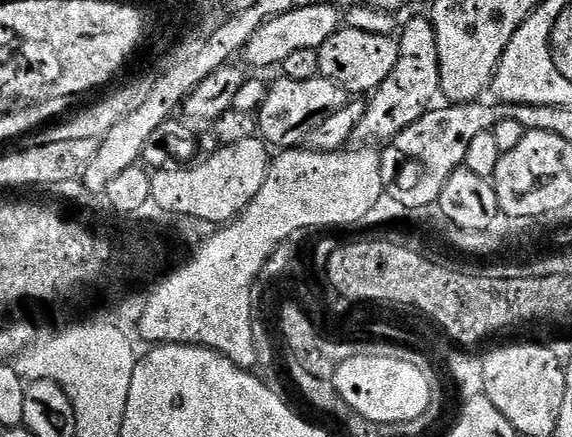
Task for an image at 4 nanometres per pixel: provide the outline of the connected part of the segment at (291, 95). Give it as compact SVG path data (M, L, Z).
M319 75L303 81L279 79L275 85L271 84L267 88L266 97L257 110L257 132L267 146L275 150L297 149L314 128L320 127L326 119L344 108L347 102L346 90L324 76Z

